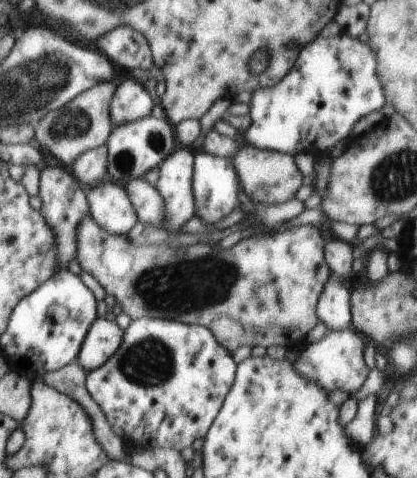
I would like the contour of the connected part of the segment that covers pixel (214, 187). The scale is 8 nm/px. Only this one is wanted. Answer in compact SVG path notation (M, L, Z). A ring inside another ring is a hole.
M204 151L194 153L194 169L192 173L192 191L195 201L195 215L207 223L215 223L225 215L235 215L239 208L238 199L241 179L235 171L234 162L230 159L218 157Z

